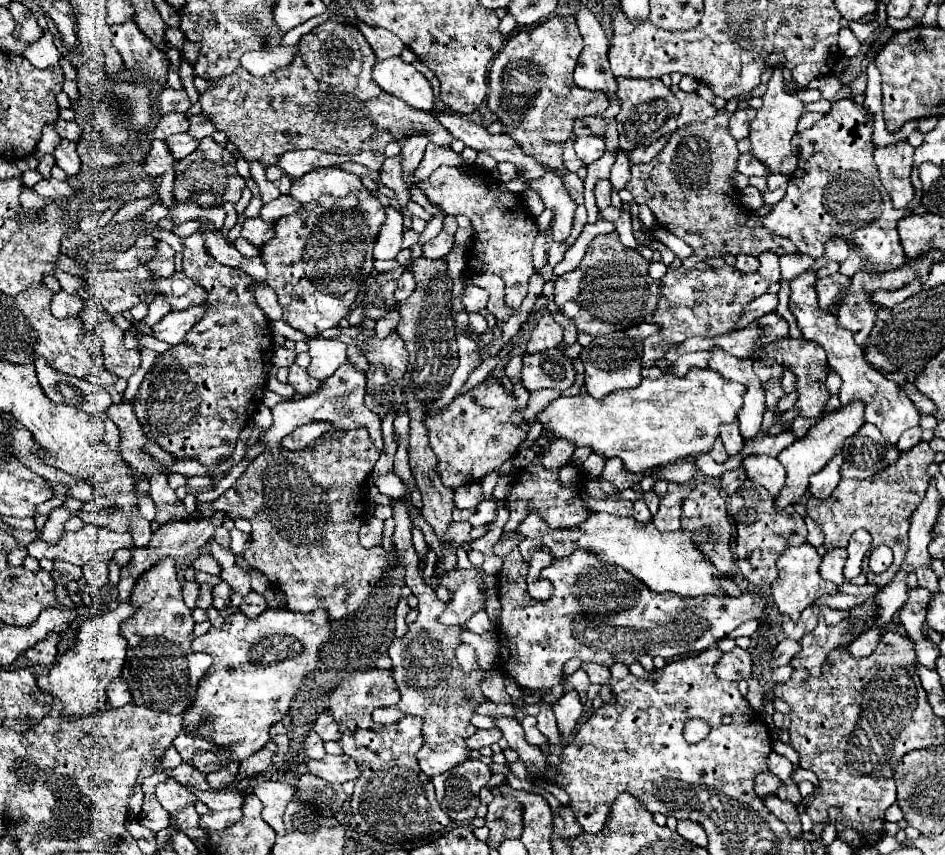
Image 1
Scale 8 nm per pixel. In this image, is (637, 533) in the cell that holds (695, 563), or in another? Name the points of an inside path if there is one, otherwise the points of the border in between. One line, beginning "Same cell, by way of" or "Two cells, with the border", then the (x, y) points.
Same cell, by way of (666, 553)

